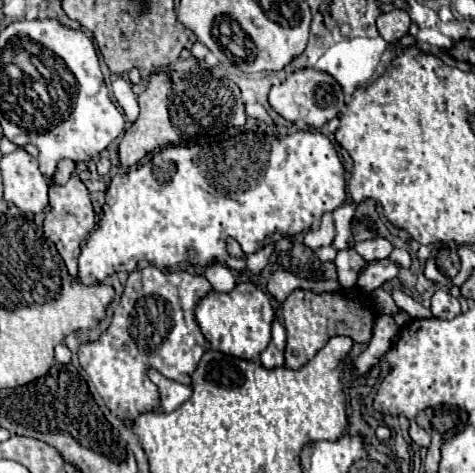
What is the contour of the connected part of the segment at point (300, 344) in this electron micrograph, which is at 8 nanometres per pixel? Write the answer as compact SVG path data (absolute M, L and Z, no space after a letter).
M356 288L356 294L352 290L344 290L338 294L314 294L308 290L294 290L284 304L281 304L281 321L286 328L288 340L286 340L286 366L290 370L302 368L308 360L316 356L316 352L328 342L332 336L350 336L354 342L368 344L372 336L374 320L380 316L376 312L372 300L368 294L364 294L360 288Z

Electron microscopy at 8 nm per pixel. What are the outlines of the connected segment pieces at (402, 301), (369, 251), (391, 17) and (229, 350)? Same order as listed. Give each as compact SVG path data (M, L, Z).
M394 290L392 298L410 318L430 318L432 316L432 312L428 308L424 308L420 302L416 302L414 298L410 298L408 294L404 294L400 290Z
M374 238L374 240L364 240L364 242L356 242L356 252L364 258L364 260L382 260L388 258L388 254L392 252L392 246L388 240L384 238Z
M392 10L392 12L380 14L380 18L378 18L376 24L378 24L380 36L388 44L394 44L402 36L408 34L408 30L410 30L410 16L404 10Z
M242 282L226 294L212 290L196 306L196 322L202 328L202 334L206 336L210 346L224 354L252 362L258 362L260 352L264 352L264 348L270 342L272 320L274 312L268 296L262 290L258 290L252 282Z

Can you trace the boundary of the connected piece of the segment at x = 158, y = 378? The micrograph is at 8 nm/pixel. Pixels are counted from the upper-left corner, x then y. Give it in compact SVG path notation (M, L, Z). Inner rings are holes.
M154 368L148 370L148 376L150 380L158 386L160 390L160 398L162 398L162 404L160 404L160 410L162 412L172 412L176 410L178 406L182 406L190 396L192 396L192 388L186 386L186 384L180 384L176 380L168 380L164 378L160 372L156 372Z

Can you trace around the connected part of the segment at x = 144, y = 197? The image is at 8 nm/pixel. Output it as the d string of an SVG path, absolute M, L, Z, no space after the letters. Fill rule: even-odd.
M306 130L286 136L246 132L234 136L234 154L202 146L166 146L162 152L158 150L152 160L130 174L112 178L106 190L100 224L88 236L86 248L81 248L78 279L82 284L94 285L114 272L130 273L136 270L140 260L148 260L156 268L174 266L178 260L186 260L198 266L222 262L232 270L244 270L246 262L242 258L230 258L226 252L228 236L240 242L244 254L254 254L260 250L260 242L274 232L294 236L306 230L316 230L326 210L334 210L346 202L346 170L332 142L320 132ZM152 160L162 160L162 164L158 166Z

